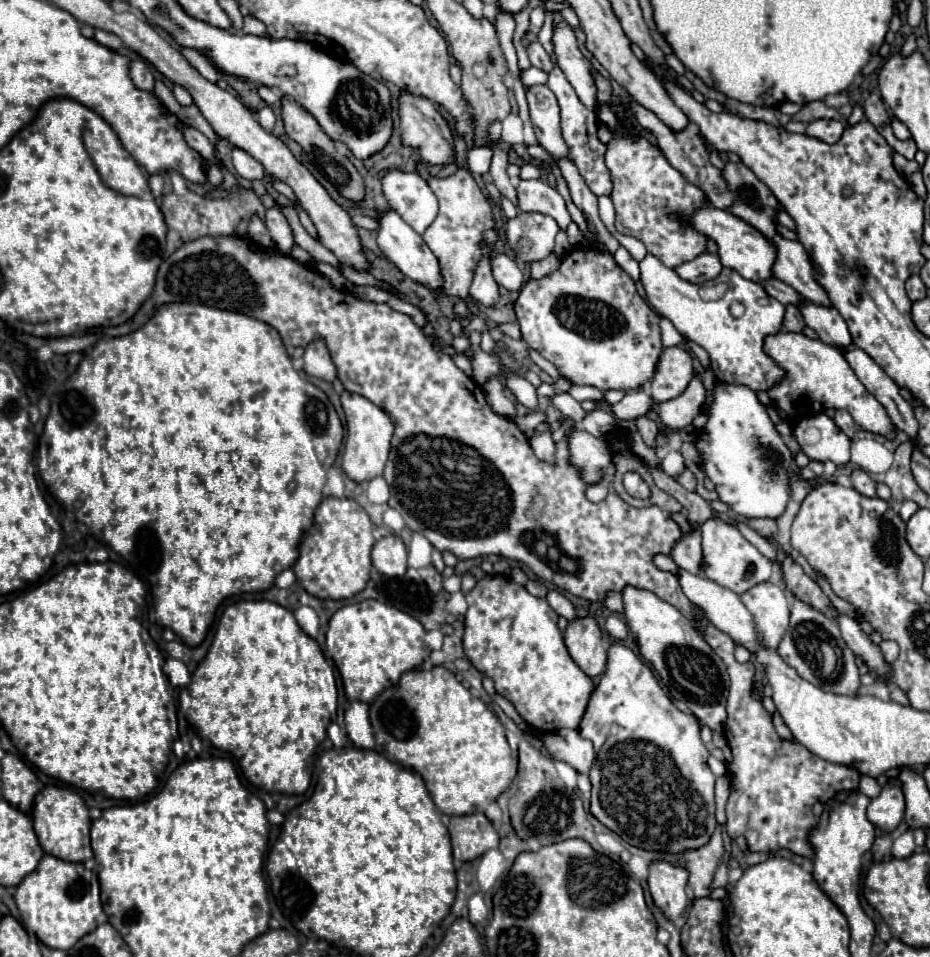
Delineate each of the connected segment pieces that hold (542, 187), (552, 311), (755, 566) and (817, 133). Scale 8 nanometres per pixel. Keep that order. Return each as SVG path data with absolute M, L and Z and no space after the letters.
M521 180L517 186L517 194L519 208L523 212L547 214L559 224L561 230L565 230L567 224L572 221L561 194L543 180Z
M573 250L561 266L541 280L529 280L515 302L517 322L523 340L543 358L553 362L561 376L573 384L589 384L599 390L637 390L655 374L663 344L659 332L659 314L637 294L635 282L601 250Z
M709 518L701 524L701 534L703 534L703 574L709 580L733 590L735 594L743 594L755 584L769 580L773 562L765 558L753 544L749 544L735 526L727 524L721 518Z
M813 120L807 124L807 136L819 138L827 144L835 144L845 130L845 124L839 120Z

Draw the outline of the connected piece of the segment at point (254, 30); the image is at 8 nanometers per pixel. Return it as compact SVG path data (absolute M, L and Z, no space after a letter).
M245 16L245 24L243 24L243 32L245 34L255 34L255 36L265 36L267 28L261 20L253 18L253 16Z

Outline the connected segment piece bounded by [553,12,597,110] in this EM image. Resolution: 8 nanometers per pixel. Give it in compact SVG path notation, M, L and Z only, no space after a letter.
M553 12L553 54L557 58L557 66L567 76L581 102L587 108L595 110L597 98L595 98L595 84L591 78L591 62L579 50L575 32L563 20L561 12Z

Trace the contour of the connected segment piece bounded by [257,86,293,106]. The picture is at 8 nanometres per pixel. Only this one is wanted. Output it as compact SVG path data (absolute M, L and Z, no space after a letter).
M257 86L257 94L271 106L279 106L279 98L284 96L288 100L293 101L293 99L288 95L282 95L277 88L267 88L267 86Z

